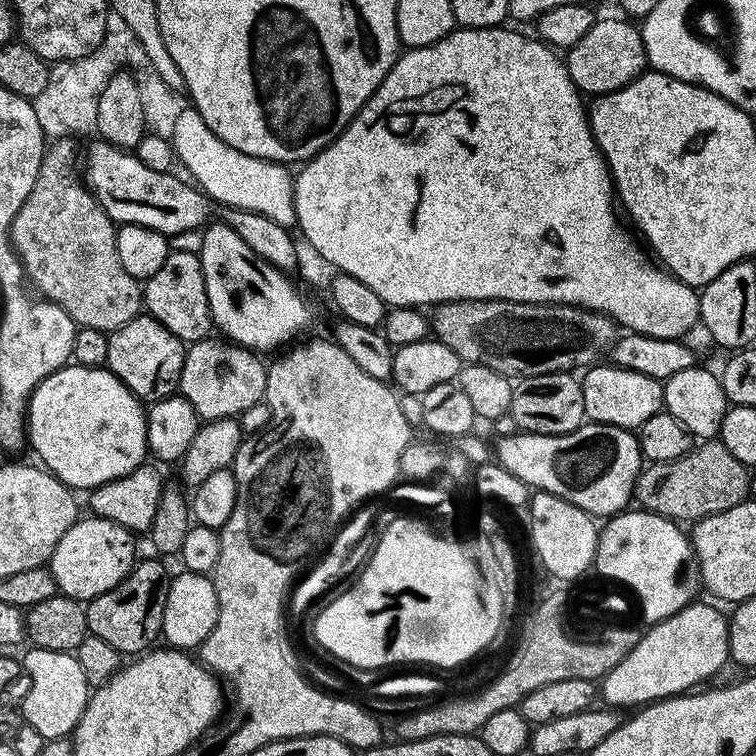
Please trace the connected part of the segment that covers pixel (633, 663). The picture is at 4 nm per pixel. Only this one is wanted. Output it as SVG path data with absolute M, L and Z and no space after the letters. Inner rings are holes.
M693 602L687 604L682 610L678 610L670 618L653 623L647 633L641 635L638 646L630 650L630 654L614 668L610 670L599 685L598 692L605 705L616 710L624 708L635 709L637 706L647 706L653 702L668 699L669 696L679 696L695 689L703 680L708 680L720 667L729 663L728 654L728 627L730 620L715 608L717 605L700 604Z

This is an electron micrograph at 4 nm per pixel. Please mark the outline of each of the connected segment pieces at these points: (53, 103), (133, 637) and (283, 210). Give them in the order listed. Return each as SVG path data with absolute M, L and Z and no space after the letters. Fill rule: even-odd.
M109 9L106 18L106 34L103 36L102 42L98 48L91 54L83 56L80 59L57 61L50 69L46 84L46 90L42 90L33 100L35 113L38 117L38 124L42 126L42 130L47 137L64 138L69 135L70 130L84 130L95 127L98 112L98 98L100 97L99 89L104 88L106 82L125 62L126 59L134 62L139 61L143 57L140 43L135 38L130 26L123 21L117 11Z
M141 559L132 565L130 574L125 580L118 582L118 586L87 601L86 622L89 633L102 638L102 642L114 646L114 650L122 654L143 654L157 643L156 639L161 639L162 614L166 606L170 572L164 569L163 559L155 559Z
M185 106L175 116L170 139L179 163L190 172L189 177L216 203L254 211L287 228L295 223L295 181L285 165L234 150L210 130L191 106Z

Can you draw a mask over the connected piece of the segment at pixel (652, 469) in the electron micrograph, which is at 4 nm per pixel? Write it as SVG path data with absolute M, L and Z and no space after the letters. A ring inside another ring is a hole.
M713 438L699 443L680 459L647 465L636 480L635 495L645 509L690 524L745 503L751 495L749 472L724 443Z

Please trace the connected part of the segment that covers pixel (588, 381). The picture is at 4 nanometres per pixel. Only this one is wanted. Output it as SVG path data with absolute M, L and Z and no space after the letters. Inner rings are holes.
M600 362L589 367L583 373L580 385L584 399L584 415L589 421L598 424L639 430L646 418L654 418L654 414L664 408L664 386L661 381L646 374L638 374L634 370L618 368L611 362Z

